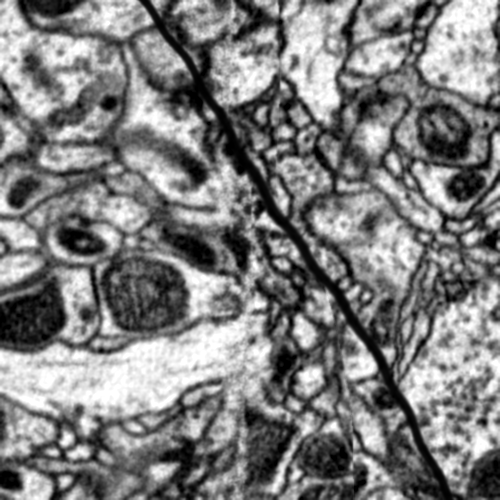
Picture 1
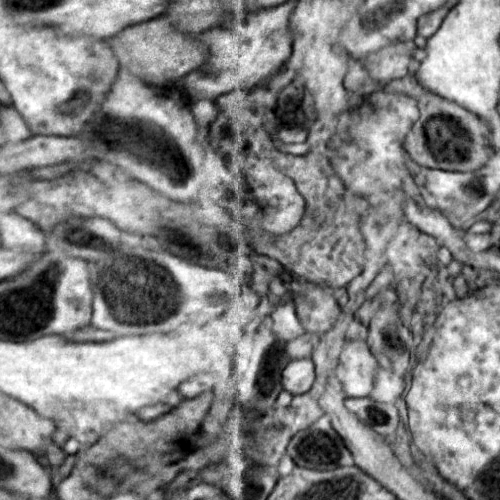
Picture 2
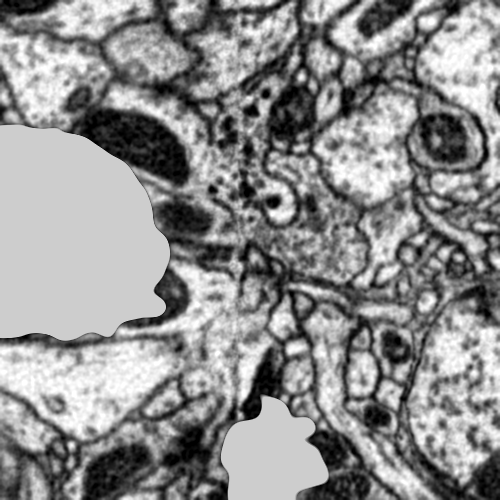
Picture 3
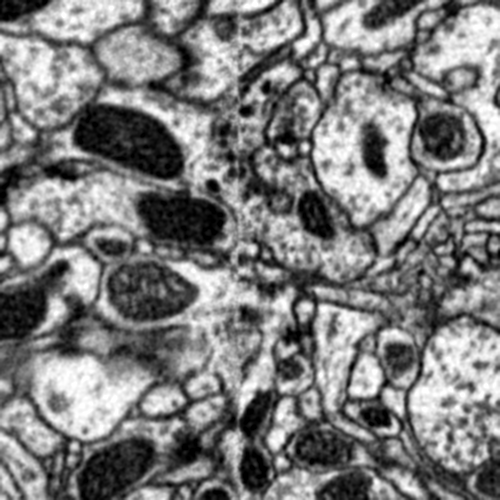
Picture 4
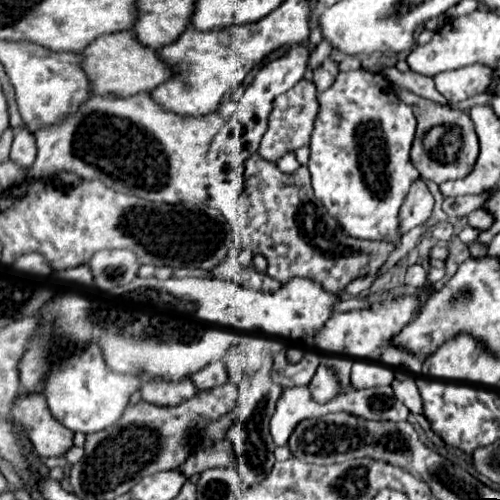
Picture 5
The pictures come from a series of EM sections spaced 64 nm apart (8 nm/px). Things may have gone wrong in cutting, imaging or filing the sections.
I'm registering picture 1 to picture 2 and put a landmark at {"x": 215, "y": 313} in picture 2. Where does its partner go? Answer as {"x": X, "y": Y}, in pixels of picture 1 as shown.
{"x": 225, "y": 317}

